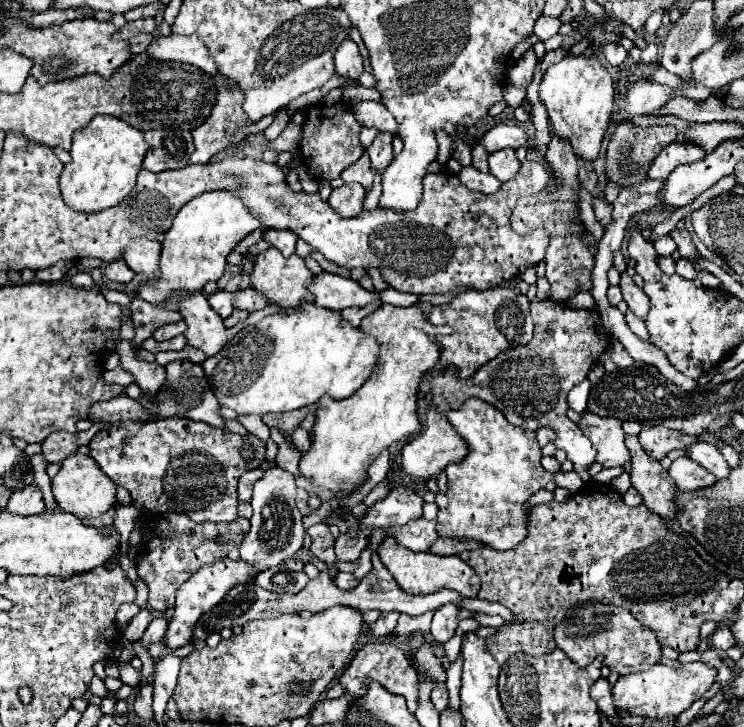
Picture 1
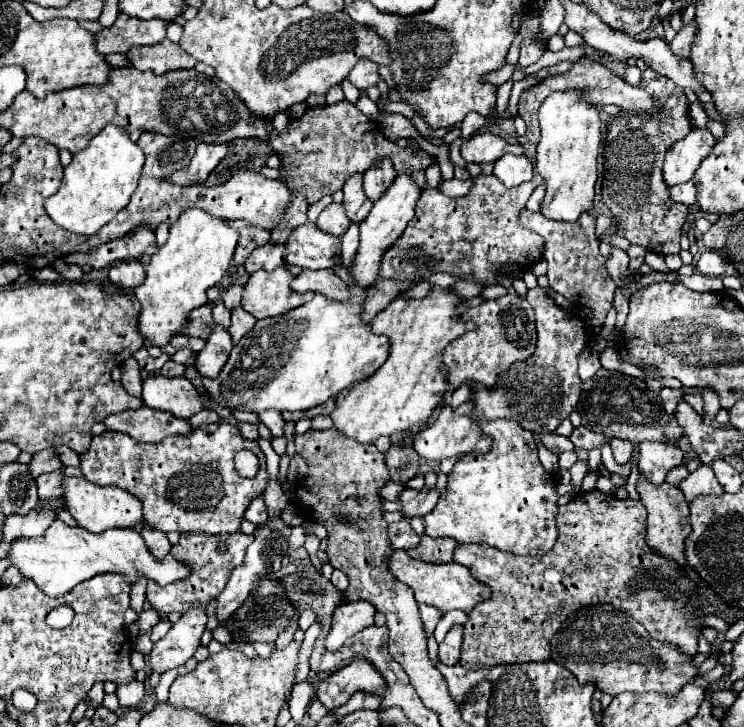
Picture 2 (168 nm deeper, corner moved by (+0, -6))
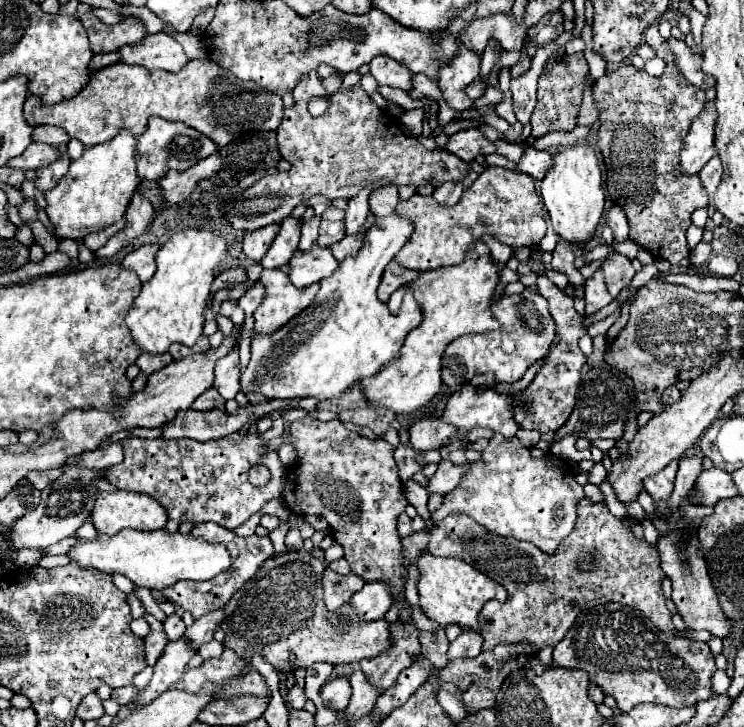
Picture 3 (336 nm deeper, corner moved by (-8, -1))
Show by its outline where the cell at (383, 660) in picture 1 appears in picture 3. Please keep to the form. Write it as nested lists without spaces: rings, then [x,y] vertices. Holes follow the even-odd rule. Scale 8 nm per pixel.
[[[348,678],[330,680],[320,690],[320,696],[322,696],[326,708],[330,708],[330,710],[344,710],[350,702],[350,694],[352,694],[352,688],[350,688]]]

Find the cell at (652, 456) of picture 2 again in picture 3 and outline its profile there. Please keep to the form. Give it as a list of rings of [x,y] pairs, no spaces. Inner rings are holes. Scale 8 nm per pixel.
[[[670,462],[660,474],[656,474],[656,478],[648,478],[648,482],[644,482],[646,492],[654,498],[654,500],[668,500],[674,488],[674,476],[678,470],[678,462]]]

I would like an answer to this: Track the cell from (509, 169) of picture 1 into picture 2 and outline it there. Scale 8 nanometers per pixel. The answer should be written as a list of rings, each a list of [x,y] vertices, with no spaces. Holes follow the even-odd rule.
[[[506,153],[494,163],[494,175],[506,185],[516,187],[524,181],[532,179],[532,163],[526,155],[512,155]]]

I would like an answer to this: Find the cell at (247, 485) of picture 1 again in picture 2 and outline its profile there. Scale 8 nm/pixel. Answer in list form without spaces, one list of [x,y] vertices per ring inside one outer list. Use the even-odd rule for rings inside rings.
[[[258,495],[250,501],[246,513],[244,513],[244,519],[252,521],[254,525],[256,523],[264,523],[264,519],[268,519],[268,509],[266,509],[266,503],[264,503],[264,497]]]

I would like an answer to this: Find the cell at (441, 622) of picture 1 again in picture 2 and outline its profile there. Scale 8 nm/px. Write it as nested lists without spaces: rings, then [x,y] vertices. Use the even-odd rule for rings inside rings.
[[[454,625],[444,641],[440,643],[440,649],[438,649],[438,655],[440,655],[440,661],[444,665],[456,665],[458,659],[460,659],[460,645],[462,645],[462,633],[464,633],[464,627],[462,625]]]

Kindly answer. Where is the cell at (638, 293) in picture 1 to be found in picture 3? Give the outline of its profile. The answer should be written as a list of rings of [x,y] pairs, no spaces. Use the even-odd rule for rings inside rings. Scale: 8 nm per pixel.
[[[614,204],[614,206],[608,210],[606,222],[608,222],[608,226],[612,228],[614,238],[616,238],[618,242],[624,242],[624,240],[628,238],[628,222],[626,222],[626,214],[624,214],[624,210],[622,210],[620,206]]]

